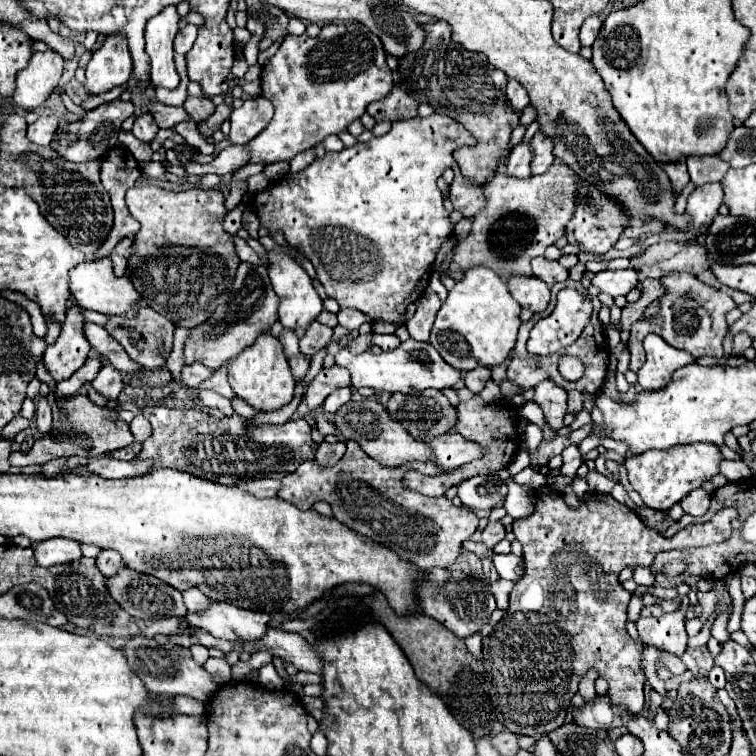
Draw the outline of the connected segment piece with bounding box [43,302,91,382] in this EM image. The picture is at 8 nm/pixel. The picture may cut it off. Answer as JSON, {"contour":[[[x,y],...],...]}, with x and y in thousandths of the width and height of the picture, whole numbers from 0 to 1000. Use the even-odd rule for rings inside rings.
{"contour":[[[97,399],[97,405],[89,413],[89,423],[81,434],[81,444],[57,468],[60,484],[65,487],[67,497],[75,505],[81,505],[81,503],[91,500],[97,492],[102,492],[118,471],[120,458],[112,450],[110,429],[112,429],[112,421],[107,415],[107,405],[102,399]]]}

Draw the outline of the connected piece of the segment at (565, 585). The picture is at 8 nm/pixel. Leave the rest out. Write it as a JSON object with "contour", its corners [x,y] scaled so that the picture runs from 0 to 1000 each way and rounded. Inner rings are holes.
{"contour":[[[713,653],[710,656],[710,664],[708,664],[708,677],[700,683],[700,685],[692,685],[692,688],[681,688],[679,690],[679,706],[681,712],[692,720],[692,743],[694,743],[694,759],[687,770],[681,770],[681,778],[676,783],[676,799],[668,810],[668,815],[663,817],[663,823],[657,823],[652,828],[652,836],[647,841],[639,844],[639,881],[642,881],[642,905],[647,910],[647,918],[649,918],[649,929],[652,929],[652,939],[655,939],[655,950],[679,971],[694,971],[694,974],[710,974],[716,968],[731,968],[731,963],[737,963],[737,958],[747,958],[747,950],[753,944],[753,931],[755,931],[755,923],[758,918],[763,915],[763,905],[766,899],[779,889],[779,886],[790,886],[795,897],[800,897],[806,902],[806,913],[803,918],[808,921],[811,931],[827,931],[832,937],[832,942],[837,944],[845,944],[851,939],[851,905],[853,905],[853,892],[851,892],[851,849],[845,847],[837,847],[829,833],[827,833],[827,820],[829,820],[829,799],[835,794],[835,786],[821,775],[819,770],[819,757],[829,749],[861,749],[864,746],[864,738],[869,730],[877,730],[877,728],[888,728],[888,725],[896,725],[896,722],[935,722],[940,717],[956,717],[959,712],[967,709],[967,690],[970,685],[975,685],[975,672],[956,672],[954,677],[948,677],[943,683],[940,690],[930,693],[930,696],[909,696],[903,704],[893,706],[890,712],[877,712],[874,706],[869,706],[866,701],[856,698],[848,685],[835,675],[829,672],[827,667],[816,664],[811,656],[806,653],[782,653],[782,656],[774,656],[766,667],[763,675],[755,675],[747,664],[745,664],[745,656],[742,653]],[[742,738],[766,738],[763,746],[758,746],[755,751],[753,749],[745,749]]]}

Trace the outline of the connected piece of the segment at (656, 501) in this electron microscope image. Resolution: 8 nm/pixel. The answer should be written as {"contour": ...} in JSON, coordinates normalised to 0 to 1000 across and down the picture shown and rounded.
{"contour":[[[909,587],[882,595],[858,595],[848,603],[835,603],[827,608],[832,624],[832,638],[837,648],[851,659],[853,669],[864,675],[885,675],[890,667],[901,664],[914,648],[925,646],[940,630],[951,627],[951,611],[956,601],[946,587]]]}

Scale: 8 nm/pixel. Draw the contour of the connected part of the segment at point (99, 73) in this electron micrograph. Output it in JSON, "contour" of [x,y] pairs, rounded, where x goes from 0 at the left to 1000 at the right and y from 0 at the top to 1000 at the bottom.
{"contour":[[[142,48],[136,61],[123,69],[115,87],[115,124],[136,124],[171,106],[176,93],[173,69],[165,58],[165,48]]]}

